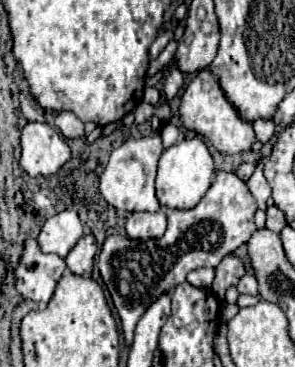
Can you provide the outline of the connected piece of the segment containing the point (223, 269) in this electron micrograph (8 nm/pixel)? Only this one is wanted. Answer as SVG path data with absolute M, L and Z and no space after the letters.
M228 254L222 258L222 262L216 266L216 278L214 278L214 284L212 284L212 292L216 294L218 300L224 300L224 292L228 286L232 284L238 284L238 280L244 276L244 262L234 256L234 254Z

